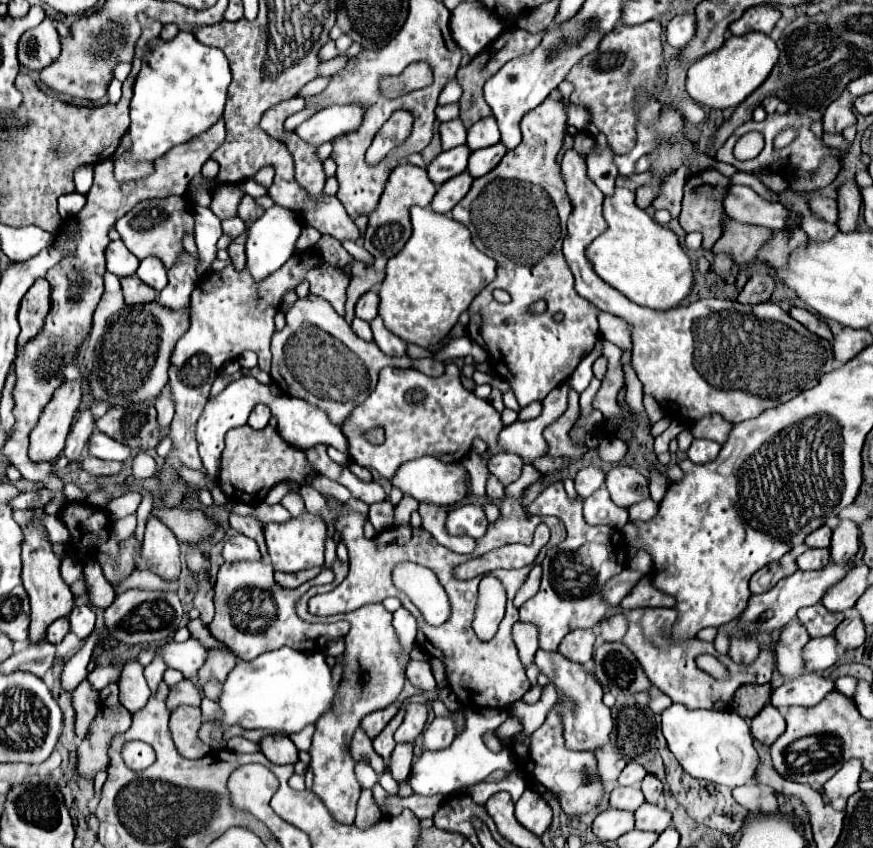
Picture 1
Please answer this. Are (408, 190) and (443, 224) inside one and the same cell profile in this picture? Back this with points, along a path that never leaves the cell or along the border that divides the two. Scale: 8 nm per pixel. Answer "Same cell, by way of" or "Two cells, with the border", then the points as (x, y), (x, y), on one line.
Two cells, with the border (385, 263), (393, 255), (398, 255), (399, 251), (403, 250), (405, 243), (411, 238), (410, 208), (415, 205), (430, 206)

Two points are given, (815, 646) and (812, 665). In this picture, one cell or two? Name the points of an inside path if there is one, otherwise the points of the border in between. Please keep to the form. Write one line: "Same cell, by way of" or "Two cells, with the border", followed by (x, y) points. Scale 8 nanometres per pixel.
Same cell, by way of (816, 656)

